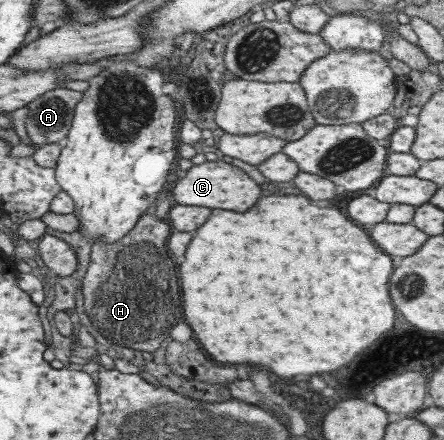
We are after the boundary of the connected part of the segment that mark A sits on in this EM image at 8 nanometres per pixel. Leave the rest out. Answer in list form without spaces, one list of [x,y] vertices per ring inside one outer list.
[[[57,87],[28,102],[24,126],[29,141],[42,146],[64,138],[79,99],[81,92]]]

